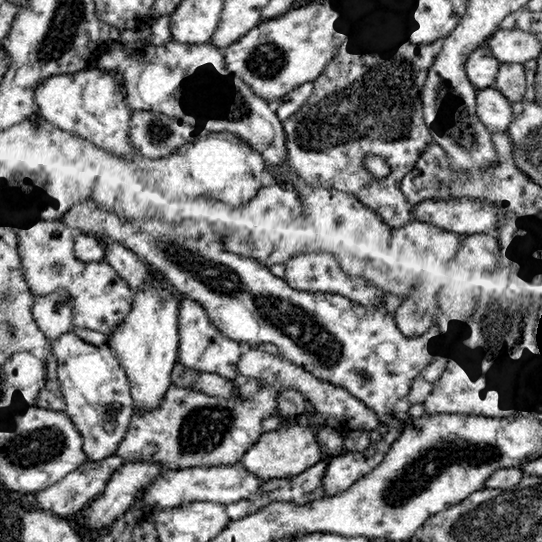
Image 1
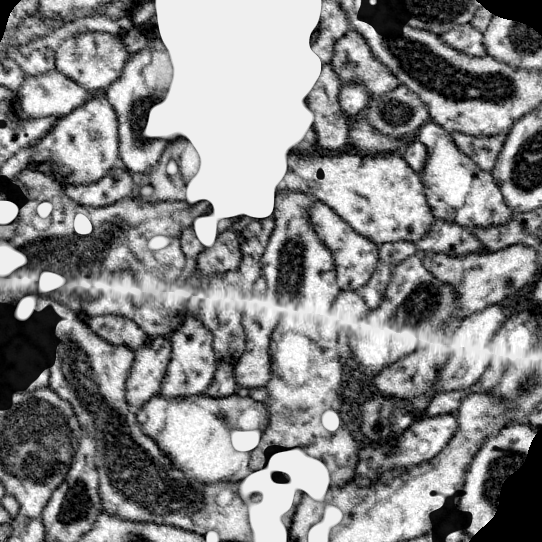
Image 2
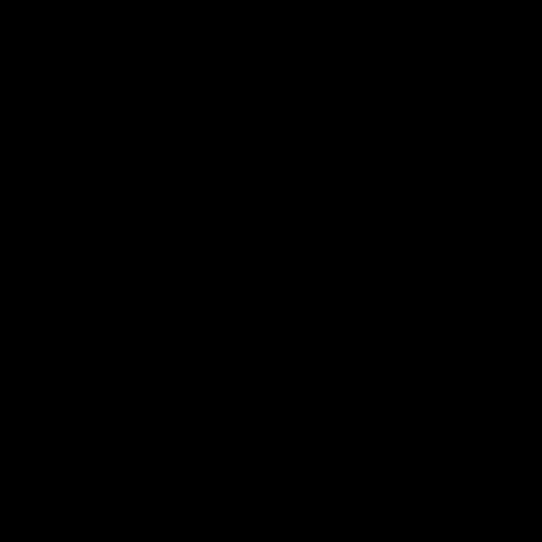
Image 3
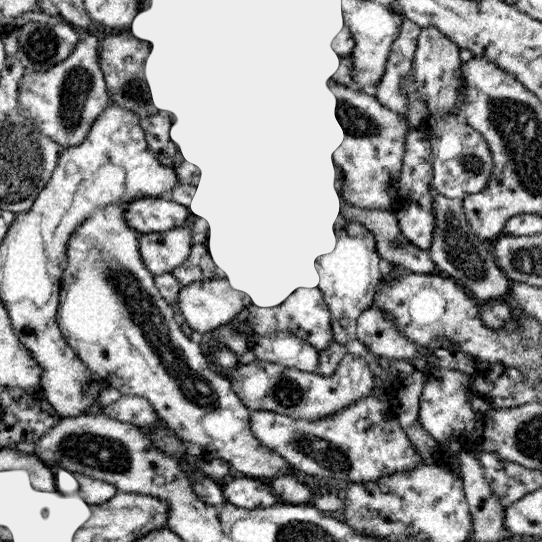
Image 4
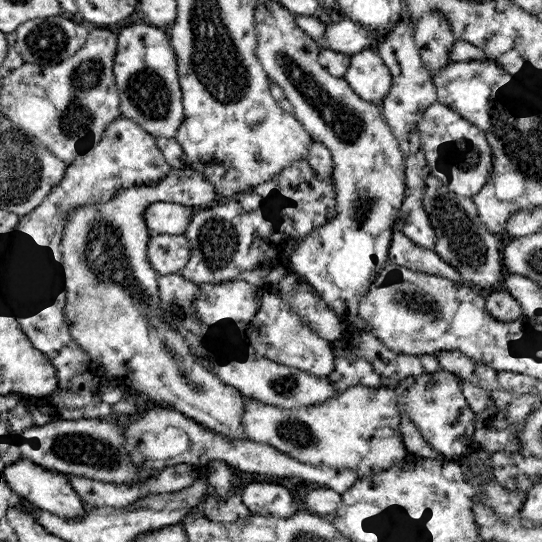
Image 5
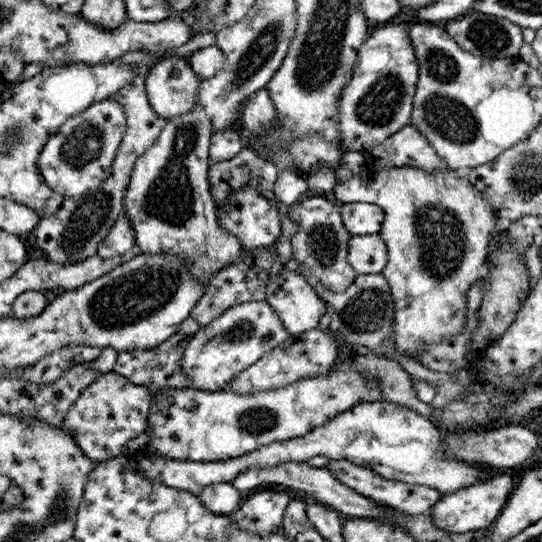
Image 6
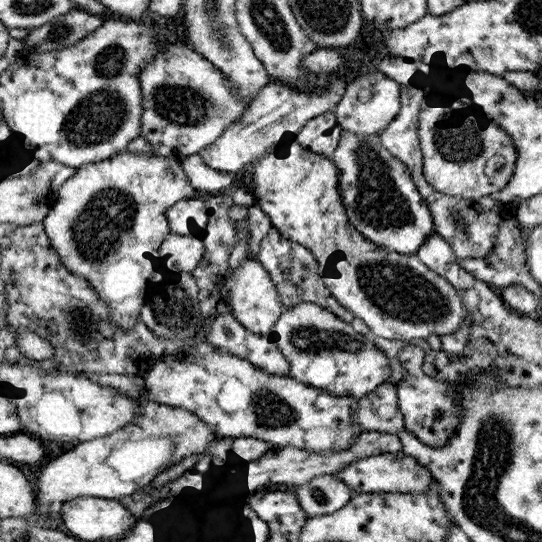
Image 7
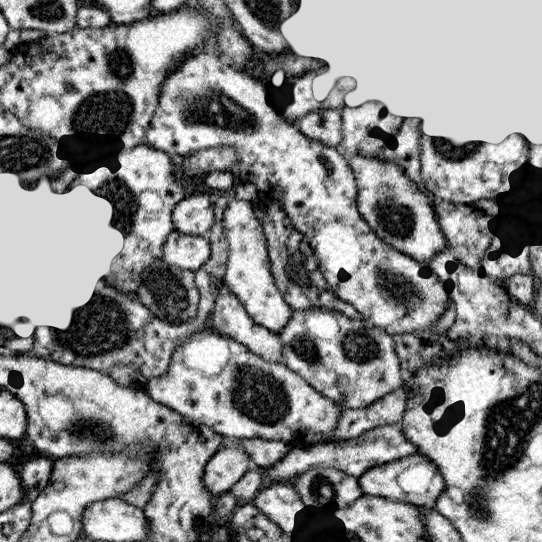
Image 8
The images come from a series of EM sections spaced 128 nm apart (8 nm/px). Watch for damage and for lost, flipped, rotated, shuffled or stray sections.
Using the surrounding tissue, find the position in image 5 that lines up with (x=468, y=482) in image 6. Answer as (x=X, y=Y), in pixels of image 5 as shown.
(x=73, y=482)

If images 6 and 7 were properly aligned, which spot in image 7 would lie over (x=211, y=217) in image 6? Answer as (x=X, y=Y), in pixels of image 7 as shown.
(x=330, y=217)

